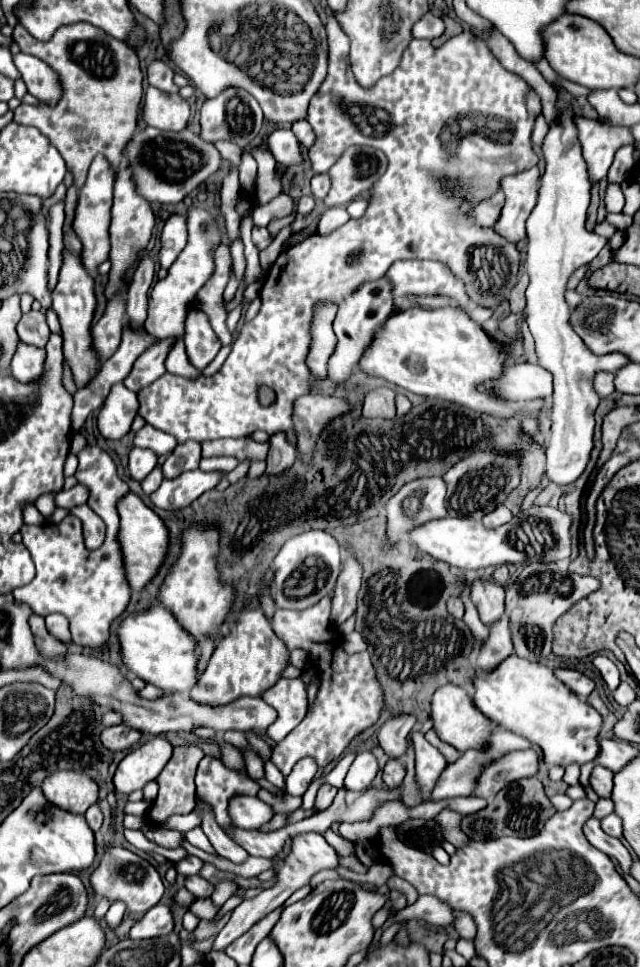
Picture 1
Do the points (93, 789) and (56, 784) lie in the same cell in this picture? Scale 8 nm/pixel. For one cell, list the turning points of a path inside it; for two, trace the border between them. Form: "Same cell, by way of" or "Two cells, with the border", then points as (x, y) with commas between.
Same cell, by way of (74, 786)

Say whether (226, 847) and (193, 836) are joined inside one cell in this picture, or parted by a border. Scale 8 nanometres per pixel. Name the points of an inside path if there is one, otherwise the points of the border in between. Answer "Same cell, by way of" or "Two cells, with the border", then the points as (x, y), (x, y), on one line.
Two cells, with the border (200, 827), (201, 830), (205, 832), (205, 834), (207, 835), (207, 838), (209, 838), (210, 843), (216, 848), (216, 851), (220, 854), (220, 857)

